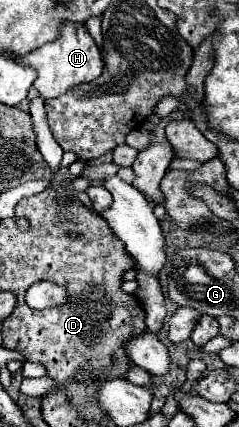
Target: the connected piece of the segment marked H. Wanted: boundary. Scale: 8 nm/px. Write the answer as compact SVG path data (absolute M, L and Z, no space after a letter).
M78 23L64 25L60 29L60 37L56 41L46 43L40 49L32 51L30 55L16 57L16 59L20 63L32 67L38 73L38 77L34 81L34 87L38 89L38 93L44 101L60 97L62 93L66 93L66 91L82 85L82 83L94 81L96 77L102 75L102 69L104 69L104 61L102 61L102 55L98 51L94 39L90 37L88 29L84 25L78 25Z

